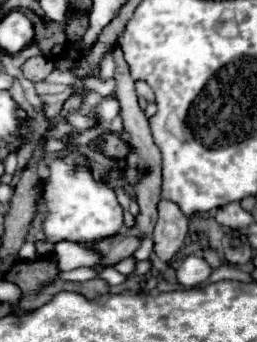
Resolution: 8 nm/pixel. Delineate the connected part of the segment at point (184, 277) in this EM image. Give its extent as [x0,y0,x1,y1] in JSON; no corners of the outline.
[176,256,212,288]

